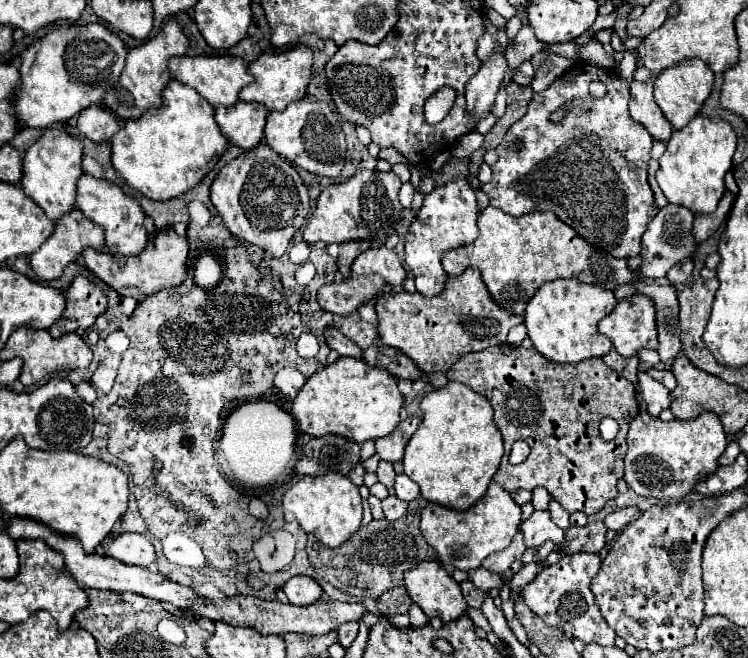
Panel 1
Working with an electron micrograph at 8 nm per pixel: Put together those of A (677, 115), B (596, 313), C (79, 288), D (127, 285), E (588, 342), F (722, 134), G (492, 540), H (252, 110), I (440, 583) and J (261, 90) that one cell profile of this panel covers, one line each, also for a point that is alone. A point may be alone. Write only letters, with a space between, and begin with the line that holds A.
A
B E
C
D
F
G
H
I
J

